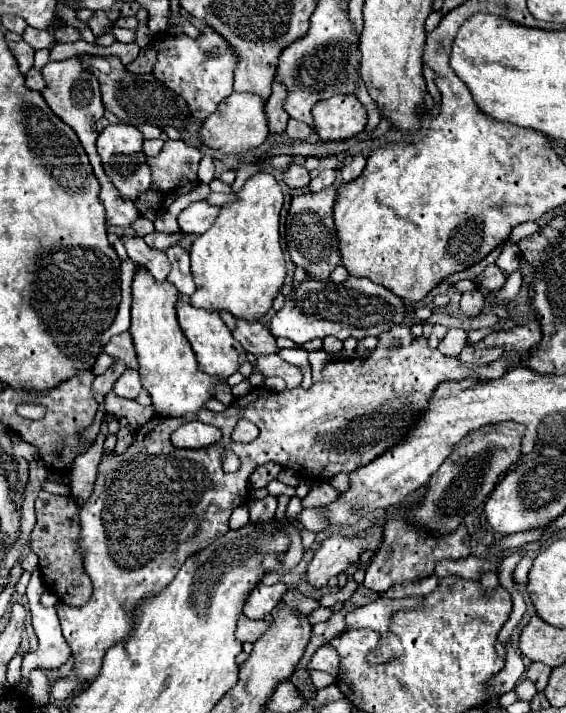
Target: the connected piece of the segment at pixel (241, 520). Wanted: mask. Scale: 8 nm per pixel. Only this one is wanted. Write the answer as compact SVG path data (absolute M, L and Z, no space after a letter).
M242 504L235 508L229 520L229 528L237 530L249 522L249 507L247 504Z

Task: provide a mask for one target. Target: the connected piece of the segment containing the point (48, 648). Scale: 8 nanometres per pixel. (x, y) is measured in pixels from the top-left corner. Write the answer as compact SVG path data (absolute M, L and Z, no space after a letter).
M34 570L32 572L32 578L28 582L28 588L26 588L26 598L28 598L28 606L30 606L30 616L32 616L32 626L34 626L34 632L38 636L38 642L40 642L40 648L38 652L30 652L24 656L22 660L22 680L20 684L16 684L16 692L26 692L28 688L28 682L30 682L30 670L34 668L44 668L44 670L58 670L64 662L68 662L68 658L72 656L70 652L70 646L68 642L64 640L62 636L62 628L60 628L60 622L58 622L58 616L56 616L56 606L42 606L40 604L40 596L44 592L44 582L40 578L40 572Z

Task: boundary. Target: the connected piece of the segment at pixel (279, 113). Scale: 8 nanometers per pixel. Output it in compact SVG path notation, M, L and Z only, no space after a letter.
M274 82L272 86L272 96L266 100L264 112L266 112L266 120L268 120L268 128L274 134L282 134L286 130L286 122L288 122L288 114L282 108L282 102L286 98L286 90L284 86L278 86L278 82Z

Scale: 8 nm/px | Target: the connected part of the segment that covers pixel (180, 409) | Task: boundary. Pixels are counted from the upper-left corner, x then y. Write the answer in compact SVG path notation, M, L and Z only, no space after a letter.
M146 268L134 274L130 334L140 362L140 380L152 396L156 414L174 418L180 418L188 412L198 412L204 402L212 398L210 388L214 382L218 382L218 378L212 378L198 370L198 362L190 348L190 342L184 338L176 320L178 300L180 292L174 284L156 282Z

